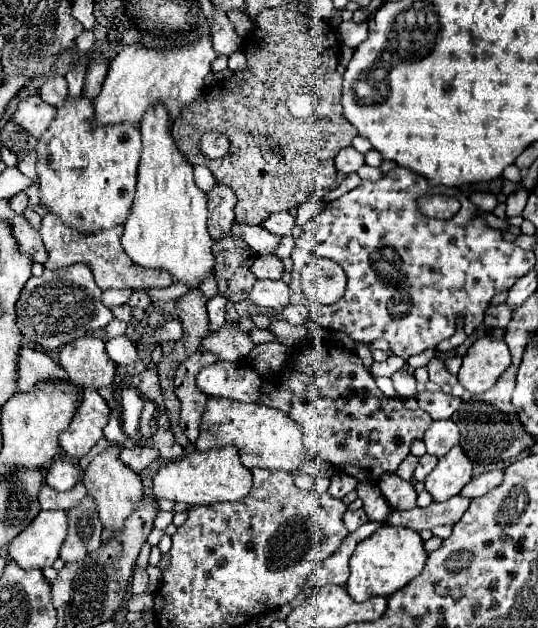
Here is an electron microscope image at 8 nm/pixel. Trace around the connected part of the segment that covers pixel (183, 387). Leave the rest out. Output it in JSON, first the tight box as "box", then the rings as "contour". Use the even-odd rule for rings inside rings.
{"box":[174,352,216,442],"contour":[[[194,352],[186,362],[182,362],[182,366],[176,370],[176,378],[174,378],[174,394],[178,396],[178,400],[182,402],[182,412],[180,412],[180,420],[188,420],[188,424],[184,426],[188,430],[188,438],[190,442],[198,440],[198,432],[200,432],[200,416],[206,408],[206,400],[208,396],[202,394],[202,390],[196,388],[196,374],[198,370],[202,370],[204,366],[216,362],[216,356],[208,354],[208,352]]]}

